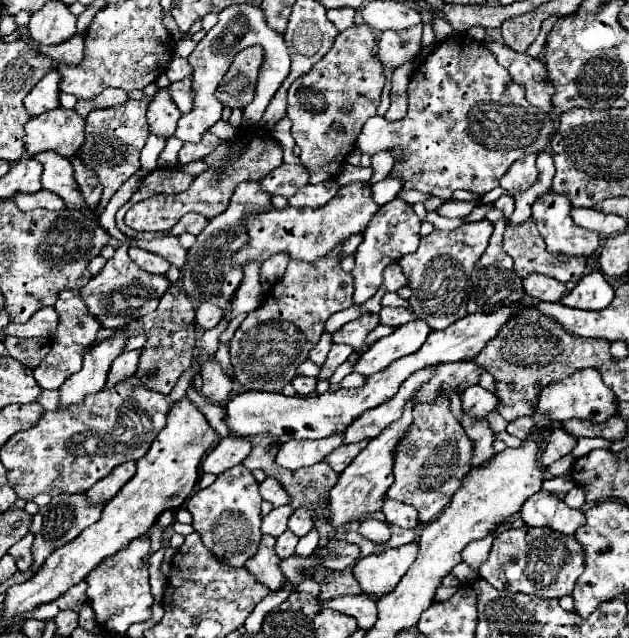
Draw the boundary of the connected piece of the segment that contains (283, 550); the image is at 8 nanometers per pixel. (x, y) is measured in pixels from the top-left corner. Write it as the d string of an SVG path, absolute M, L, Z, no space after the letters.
M286 531L282 533L278 539L276 539L276 553L280 559L286 559L294 553L296 549L296 543L298 543L298 537L292 533L292 531Z

